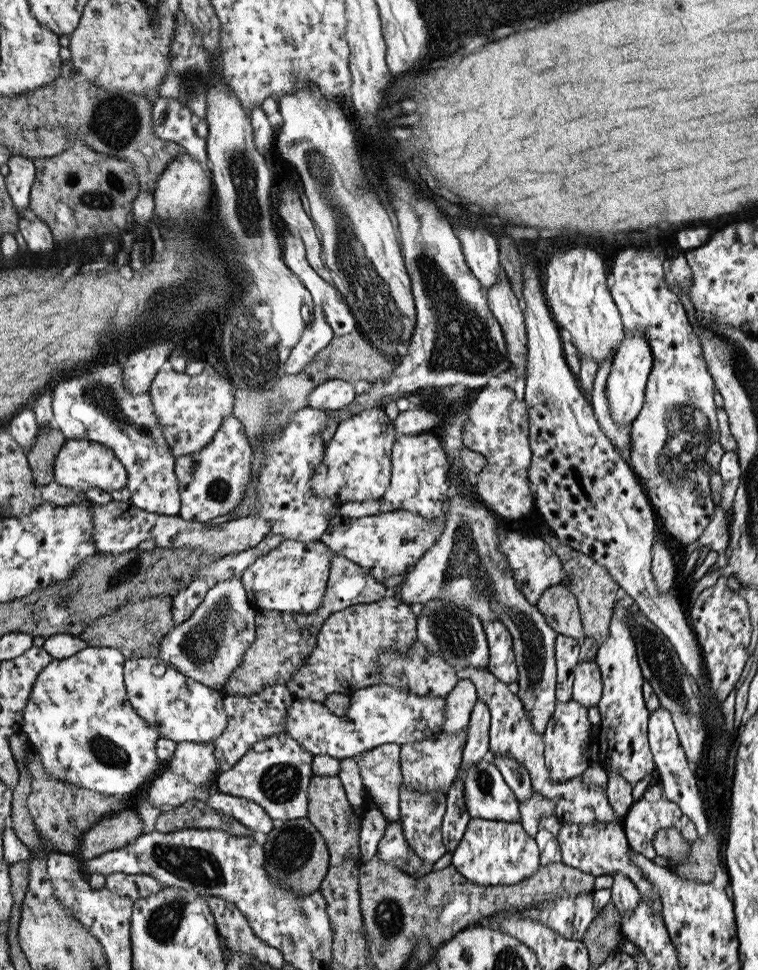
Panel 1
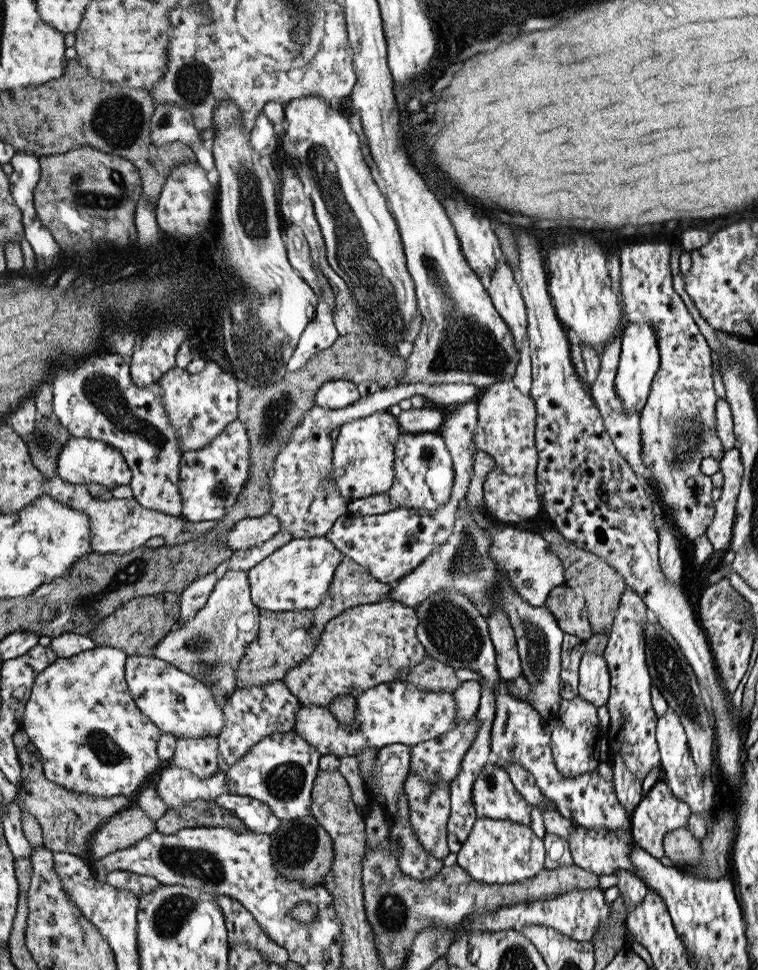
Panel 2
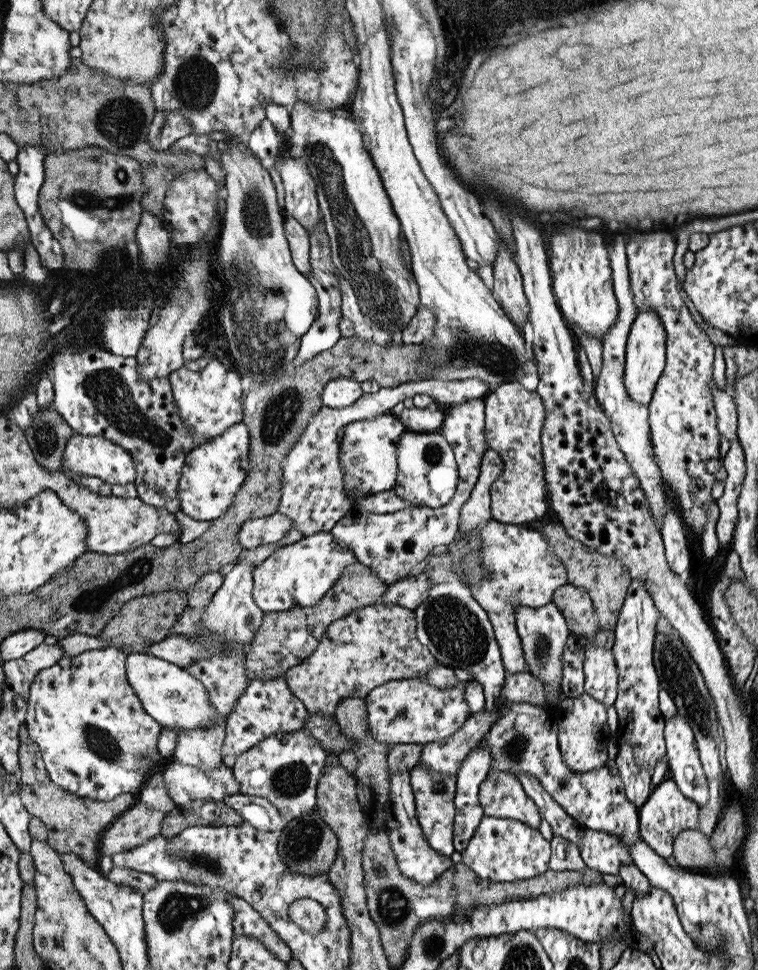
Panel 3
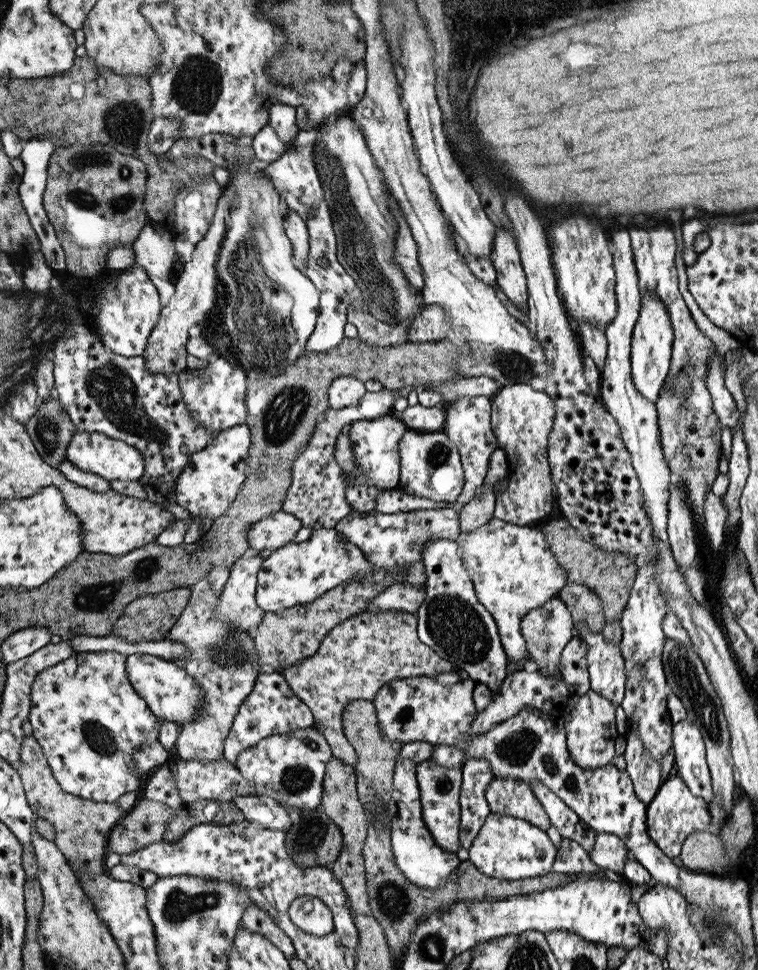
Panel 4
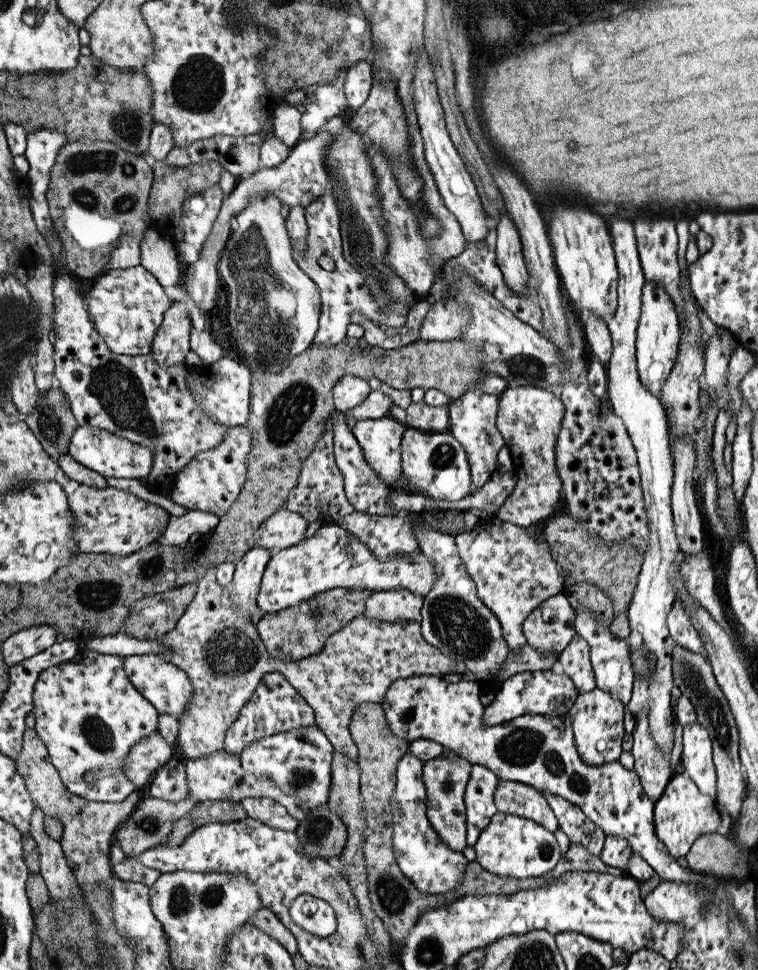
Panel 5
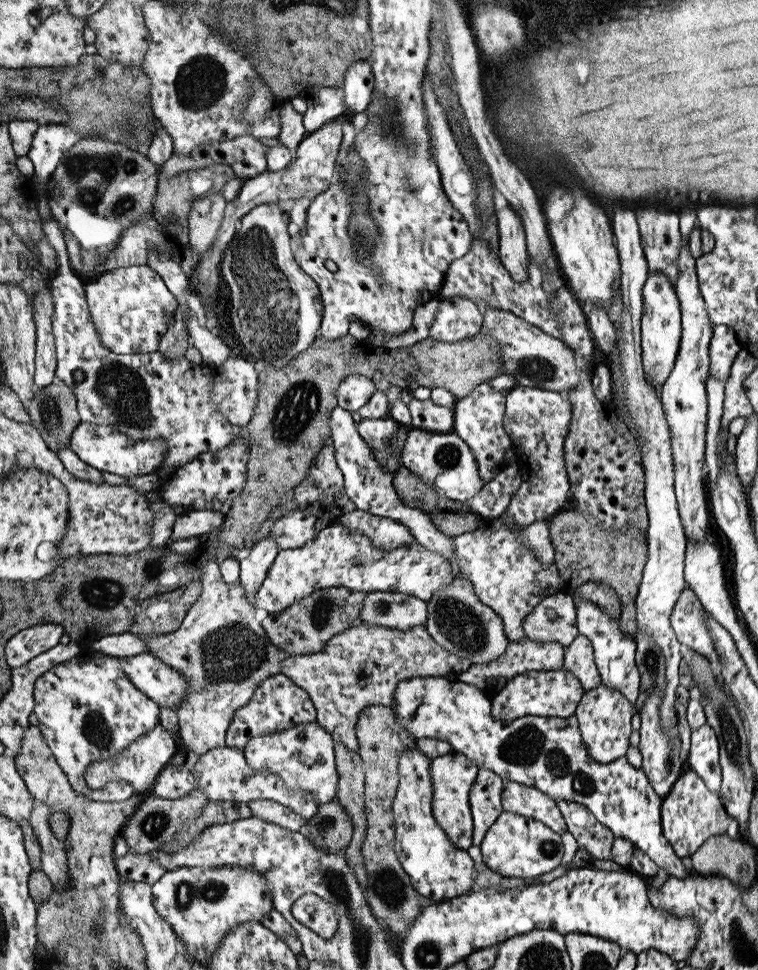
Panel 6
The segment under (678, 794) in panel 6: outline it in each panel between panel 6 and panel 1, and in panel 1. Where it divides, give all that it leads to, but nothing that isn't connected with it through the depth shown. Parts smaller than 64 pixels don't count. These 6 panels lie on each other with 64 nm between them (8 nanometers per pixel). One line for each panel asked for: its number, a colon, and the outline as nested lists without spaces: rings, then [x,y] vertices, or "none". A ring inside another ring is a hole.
1: [[[649,786],[621,820],[629,850],[653,860],[657,856],[657,850],[653,850],[657,832],[673,828],[673,824],[679,824],[683,816],[681,806],[675,806],[665,798],[663,786]]]
2: [[[657,782],[649,792],[641,798],[639,806],[631,812],[631,842],[633,846],[641,850],[649,850],[649,856],[661,860],[665,856],[665,836],[669,832],[675,832],[677,828],[689,826],[689,816],[693,816],[693,810],[681,802],[681,798],[673,796],[673,790],[669,790],[667,782]]]
3: [[[665,778],[661,784],[655,786],[649,800],[639,808],[637,826],[639,826],[641,838],[645,838],[645,842],[649,842],[649,848],[657,856],[669,858],[675,852],[673,844],[677,844],[677,836],[681,836],[681,832],[697,830],[701,826],[701,806],[697,806],[697,802],[691,802],[689,798],[685,798],[685,794],[681,794],[681,786],[677,786],[677,782],[671,782]]]
4: [[[669,776],[661,786],[657,796],[647,804],[647,820],[645,828],[649,838],[653,838],[653,844],[665,854],[667,858],[677,858],[685,850],[685,840],[693,836],[693,832],[707,832],[709,824],[713,822],[713,814],[707,810],[709,802],[703,802],[699,796],[693,796],[693,790],[685,786],[683,778]]]
5: [[[681,772],[675,774],[671,782],[667,782],[663,796],[657,798],[655,812],[657,812],[655,834],[657,838],[661,838],[661,842],[665,842],[665,850],[669,850],[673,858],[687,856],[693,850],[693,844],[701,836],[709,836],[717,832],[717,826],[721,824],[721,816],[719,816],[721,810],[715,810],[715,798],[711,798],[709,794],[701,794],[701,790],[697,790],[697,782],[693,782],[693,778],[687,778]]]

